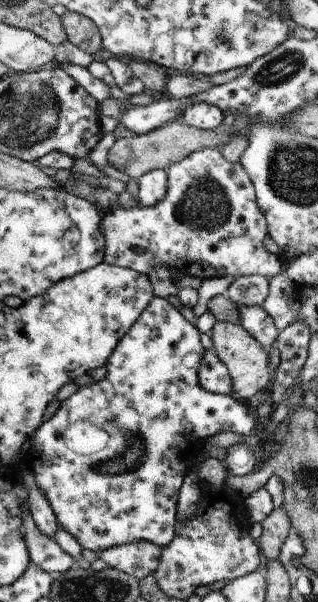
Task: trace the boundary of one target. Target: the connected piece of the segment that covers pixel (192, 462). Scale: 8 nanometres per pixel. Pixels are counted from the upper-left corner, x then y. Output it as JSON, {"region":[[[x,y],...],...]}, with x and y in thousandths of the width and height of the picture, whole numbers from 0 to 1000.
{"region":[[[491,493],[475,498],[469,510],[437,525],[421,543],[406,550],[362,578],[362,583],[336,598],[336,625],[311,635],[296,635],[274,645],[245,645],[242,651],[192,669],[179,688],[132,704],[101,724],[97,744],[85,752],[82,767],[91,779],[110,787],[116,807],[129,811],[135,824],[148,824],[157,832],[160,846],[170,847],[173,859],[204,884],[217,884],[261,912],[292,914],[302,919],[311,914],[336,914],[362,907],[384,907],[428,899],[462,897],[503,909],[525,907],[557,889],[560,867],[560,834],[563,817],[572,814],[572,804],[585,789],[607,781],[619,771],[623,761],[635,757],[645,731],[689,721],[689,718],[739,718],[739,721],[814,719],[827,704],[843,694],[821,694],[802,684],[758,668],[748,668],[723,656],[651,651],[626,640],[623,616],[645,595],[645,581],[629,565],[629,550],[613,538],[585,532],[531,498],[509,493]]]}

